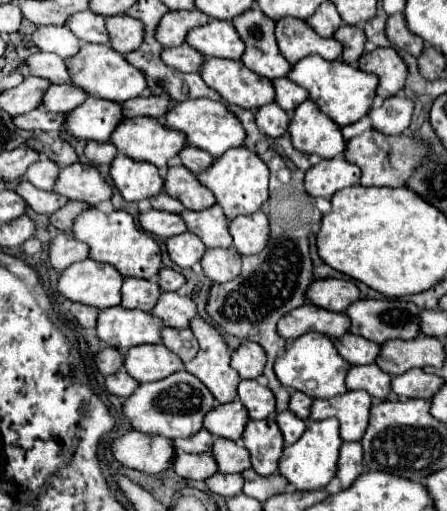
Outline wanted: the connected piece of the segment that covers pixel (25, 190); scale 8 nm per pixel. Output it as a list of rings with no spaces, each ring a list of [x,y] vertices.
[[[22,180],[22,182],[18,184],[16,194],[22,196],[22,200],[26,202],[26,206],[30,206],[34,212],[40,212],[40,214],[56,212],[56,210],[62,208],[62,204],[66,202],[64,196],[58,196],[56,192],[38,190],[38,188],[30,186],[26,180]]]

